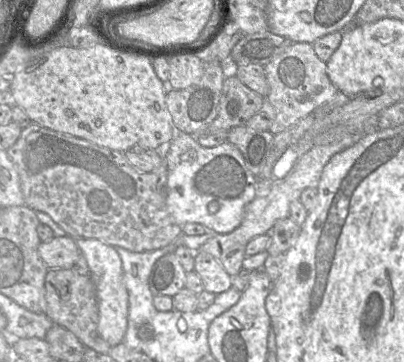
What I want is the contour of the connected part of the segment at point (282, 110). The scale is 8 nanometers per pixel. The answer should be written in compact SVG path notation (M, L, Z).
M293 43L289 49L274 58L264 68L269 84L266 101L274 110L274 120L269 129L273 135L312 114L338 92L327 76L326 62L317 57L312 44L309 43Z

